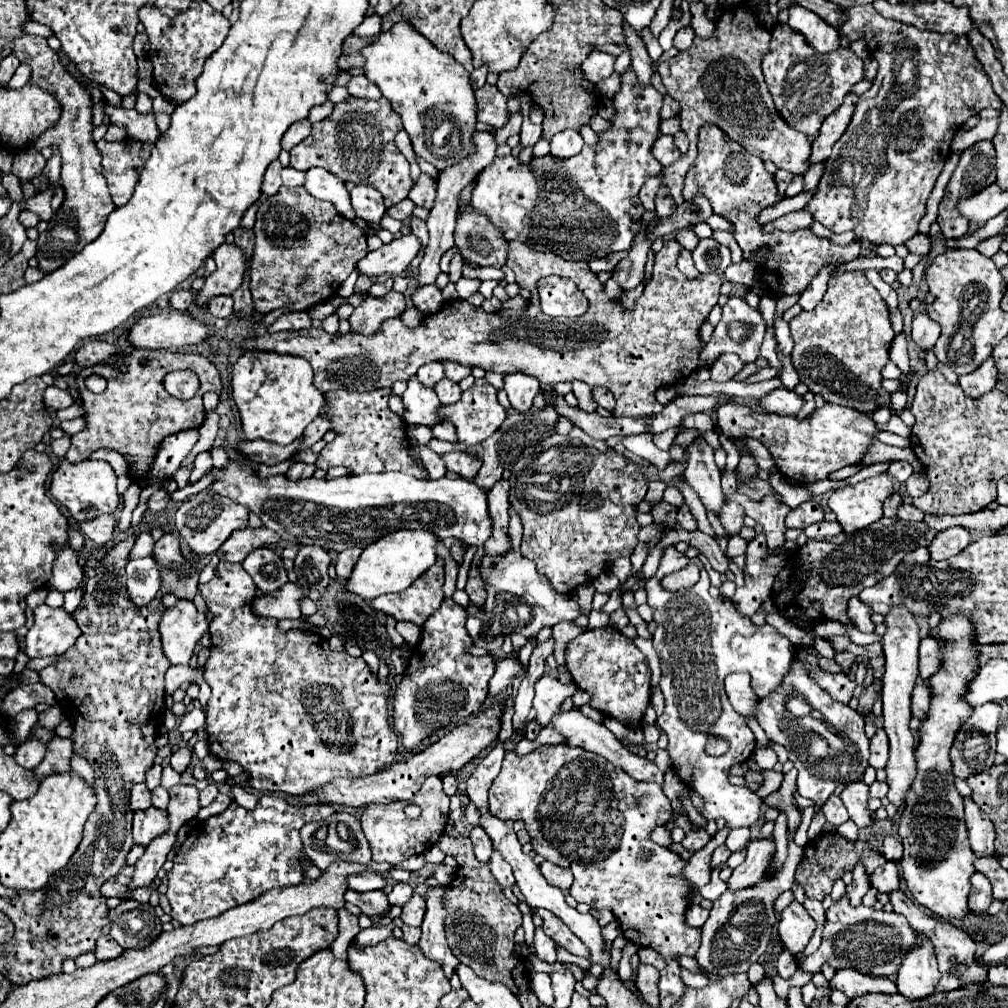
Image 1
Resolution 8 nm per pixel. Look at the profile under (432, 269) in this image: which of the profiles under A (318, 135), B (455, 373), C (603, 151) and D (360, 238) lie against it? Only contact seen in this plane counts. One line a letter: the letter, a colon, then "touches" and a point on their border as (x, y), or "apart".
A: apart
B: apart
C: touches (484, 167)
D: apart

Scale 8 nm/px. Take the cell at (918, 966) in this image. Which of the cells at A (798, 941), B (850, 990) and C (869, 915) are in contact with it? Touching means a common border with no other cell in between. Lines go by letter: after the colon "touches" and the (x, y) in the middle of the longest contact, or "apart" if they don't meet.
A: apart
B: touches (896, 985)
C: touches (905, 954)

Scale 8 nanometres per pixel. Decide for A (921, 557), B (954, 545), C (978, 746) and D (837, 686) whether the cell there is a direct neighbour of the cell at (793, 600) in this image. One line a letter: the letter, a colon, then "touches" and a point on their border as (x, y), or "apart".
A: touches (913, 550)
B: touches (932, 540)
C: apart
D: apart

